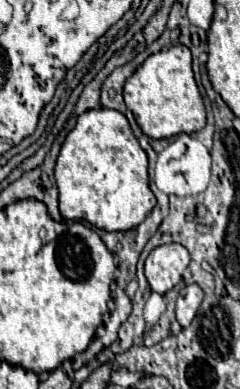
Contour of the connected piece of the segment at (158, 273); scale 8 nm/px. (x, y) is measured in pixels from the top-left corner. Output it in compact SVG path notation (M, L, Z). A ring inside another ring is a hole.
M169 243L169 245L161 245L157 249L153 249L145 261L145 277L149 281L149 287L155 291L155 293L167 293L169 289L173 289L177 283L181 283L183 279L183 271L187 269L189 265L189 251L179 245L179 243Z

